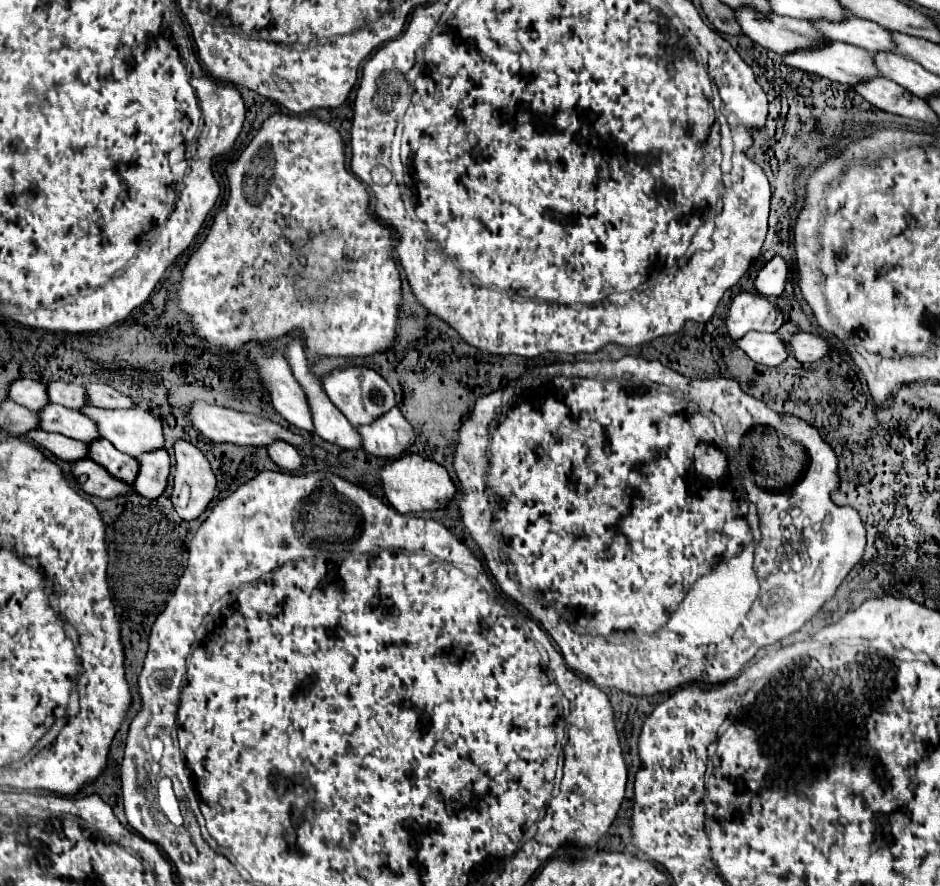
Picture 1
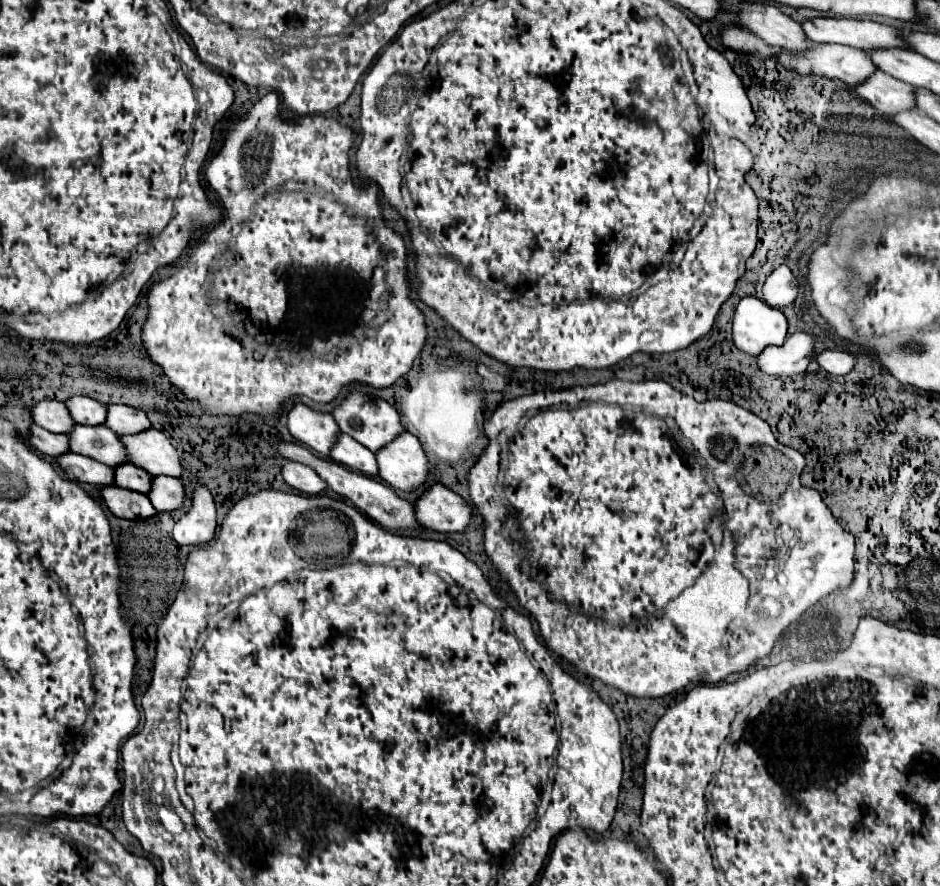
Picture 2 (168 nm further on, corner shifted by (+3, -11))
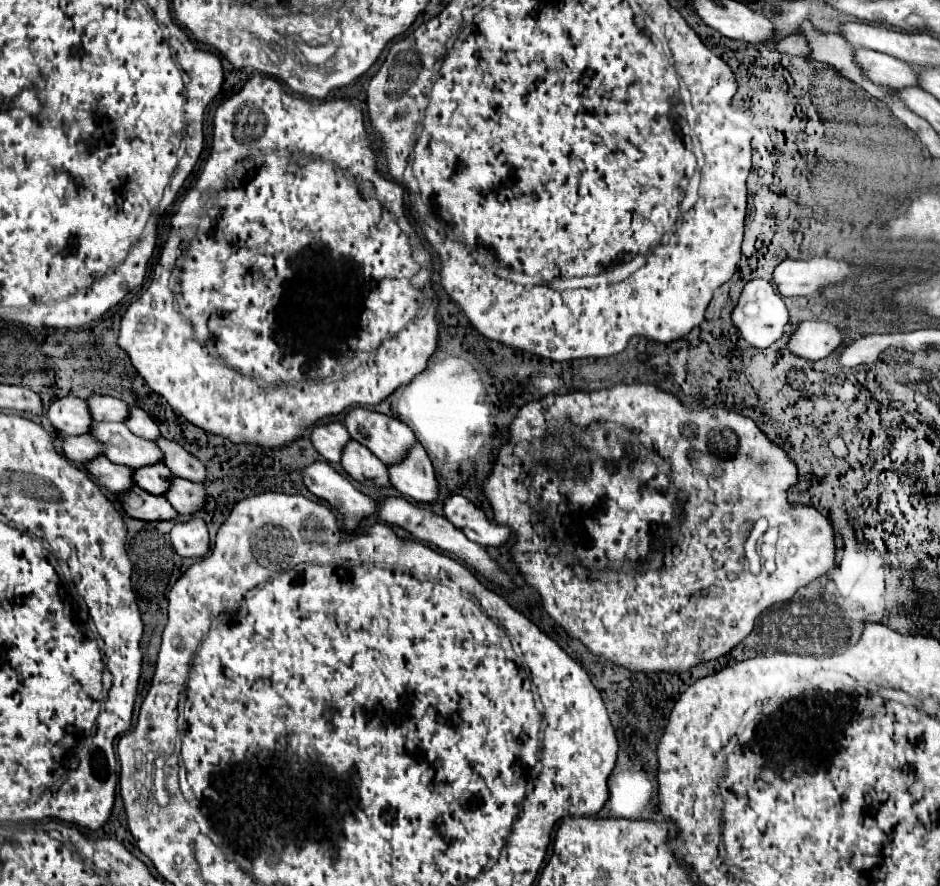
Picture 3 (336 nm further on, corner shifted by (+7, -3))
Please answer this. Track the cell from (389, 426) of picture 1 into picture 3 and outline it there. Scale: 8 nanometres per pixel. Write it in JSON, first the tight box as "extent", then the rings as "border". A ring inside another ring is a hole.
{"extent":[389,444,439,504],"border":[[[417,444],[417,448],[401,464],[393,464],[393,468],[389,468],[389,478],[401,496],[413,498],[417,504],[437,502],[439,484],[431,460],[421,444]]]}

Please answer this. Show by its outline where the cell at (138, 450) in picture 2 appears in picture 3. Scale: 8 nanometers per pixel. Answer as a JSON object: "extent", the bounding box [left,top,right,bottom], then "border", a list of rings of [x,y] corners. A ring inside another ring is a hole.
{"extent":[157,440,207,484],"border":[[[159,440],[157,444],[161,444],[161,450],[165,452],[165,466],[179,478],[185,478],[185,480],[193,480],[193,482],[199,482],[203,484],[205,478],[207,478],[207,470],[205,466],[193,456],[189,454],[185,448],[181,448],[179,444],[171,442],[171,440]]]}

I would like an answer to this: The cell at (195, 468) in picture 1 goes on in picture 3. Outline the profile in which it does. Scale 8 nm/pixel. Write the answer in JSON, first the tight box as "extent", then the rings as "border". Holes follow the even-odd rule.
{"extent":[171,516,209,558],"border":[[[191,516],[189,522],[177,522],[171,532],[173,548],[183,558],[201,558],[209,550],[207,526],[199,516]]]}

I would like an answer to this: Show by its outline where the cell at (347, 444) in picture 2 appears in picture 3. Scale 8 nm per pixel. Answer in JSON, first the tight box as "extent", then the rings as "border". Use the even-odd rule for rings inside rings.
{"extent":[341,440,391,488],"border":[[[351,440],[345,446],[341,464],[343,464],[345,472],[363,486],[373,486],[373,488],[391,486],[387,466],[381,464],[381,460],[377,460],[377,456],[373,456],[373,452],[369,452],[367,448],[361,448],[361,444],[357,444],[355,440]]]}

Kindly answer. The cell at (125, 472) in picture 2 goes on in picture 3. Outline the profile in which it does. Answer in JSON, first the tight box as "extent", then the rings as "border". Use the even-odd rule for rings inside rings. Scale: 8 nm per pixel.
{"extent":[133,464,173,496],"border":[[[153,464],[149,468],[135,470],[133,478],[137,480],[139,488],[147,490],[149,494],[163,496],[169,490],[169,482],[171,482],[173,474],[171,474],[171,470],[165,464]]]}

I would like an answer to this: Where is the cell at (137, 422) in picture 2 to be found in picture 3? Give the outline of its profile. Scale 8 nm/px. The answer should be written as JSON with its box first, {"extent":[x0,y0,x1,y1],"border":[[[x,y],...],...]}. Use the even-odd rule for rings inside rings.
{"extent":[125,406,161,440],"border":[[[131,406],[131,414],[129,414],[129,422],[125,422],[125,426],[139,438],[145,440],[159,440],[161,432],[159,426],[149,418],[147,412],[143,412],[141,408]]]}

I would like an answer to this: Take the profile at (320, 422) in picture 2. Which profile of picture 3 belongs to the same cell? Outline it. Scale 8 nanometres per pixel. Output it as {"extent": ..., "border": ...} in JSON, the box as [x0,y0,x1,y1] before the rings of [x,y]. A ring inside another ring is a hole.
{"extent":[311,422,351,462],"border":[[[331,422],[331,424],[323,424],[313,428],[311,432],[311,442],[317,448],[317,452],[327,460],[327,462],[339,462],[343,448],[347,446],[347,442],[351,440],[349,432],[345,426],[341,426],[339,422]]]}

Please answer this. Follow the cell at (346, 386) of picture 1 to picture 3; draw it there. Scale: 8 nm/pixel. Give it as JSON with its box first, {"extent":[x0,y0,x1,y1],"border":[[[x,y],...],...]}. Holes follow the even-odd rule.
{"extent":[345,408,417,466],"border":[[[367,408],[351,410],[345,416],[345,428],[353,440],[369,448],[387,466],[401,462],[417,442],[411,428],[405,428],[397,418]]]}

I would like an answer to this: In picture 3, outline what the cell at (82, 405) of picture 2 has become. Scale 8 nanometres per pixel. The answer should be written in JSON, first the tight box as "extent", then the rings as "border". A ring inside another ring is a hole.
{"extent":[87,396,129,422],"border":[[[91,396],[87,400],[95,422],[125,422],[129,418],[129,404],[111,396]]]}

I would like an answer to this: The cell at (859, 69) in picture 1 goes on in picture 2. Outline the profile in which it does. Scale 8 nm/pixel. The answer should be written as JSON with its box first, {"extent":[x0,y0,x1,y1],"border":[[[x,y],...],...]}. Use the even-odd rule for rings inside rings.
{"extent":[855,70,915,114],"border":[[[875,70],[869,78],[855,86],[855,92],[867,100],[881,114],[897,114],[905,108],[915,108],[913,86],[905,84],[881,70]]]}

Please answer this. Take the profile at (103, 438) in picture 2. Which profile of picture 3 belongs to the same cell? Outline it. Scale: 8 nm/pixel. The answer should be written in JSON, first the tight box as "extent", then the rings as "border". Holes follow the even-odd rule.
{"extent":[93,422,163,470],"border":[[[99,422],[93,426],[93,436],[105,444],[105,456],[133,470],[163,462],[163,452],[155,442],[137,438],[123,422]]]}

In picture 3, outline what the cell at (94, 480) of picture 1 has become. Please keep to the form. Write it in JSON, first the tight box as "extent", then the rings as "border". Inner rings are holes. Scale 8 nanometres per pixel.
{"extent":[121,488,179,522],"border":[[[131,488],[127,494],[123,494],[121,502],[131,518],[139,518],[145,522],[175,520],[179,516],[177,510],[165,500],[165,496],[149,496],[149,492],[141,488]]]}

